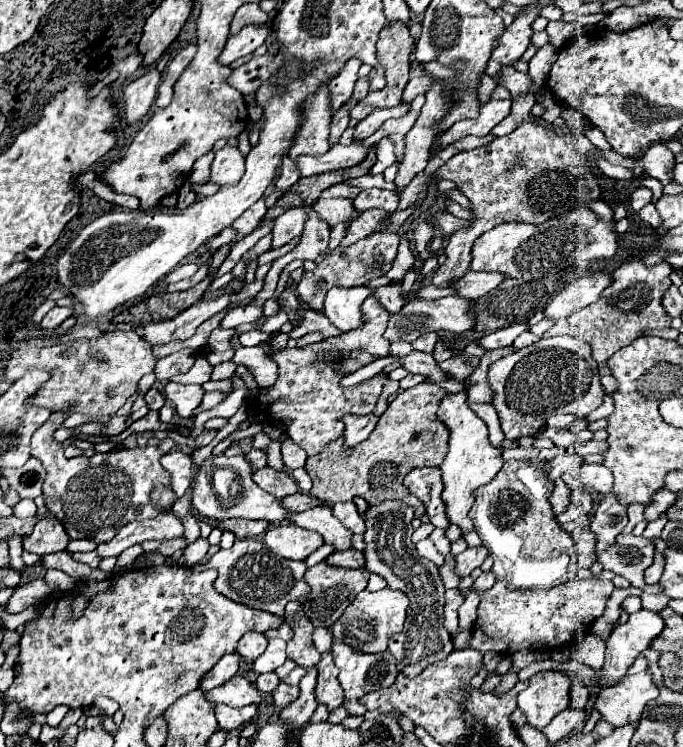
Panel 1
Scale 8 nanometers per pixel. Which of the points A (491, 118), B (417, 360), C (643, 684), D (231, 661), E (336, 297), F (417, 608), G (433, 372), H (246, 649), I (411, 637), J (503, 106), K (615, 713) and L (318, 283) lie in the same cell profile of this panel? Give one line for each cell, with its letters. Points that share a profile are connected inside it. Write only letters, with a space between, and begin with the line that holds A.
A J
B G
C K
D
E
F I
H
L

